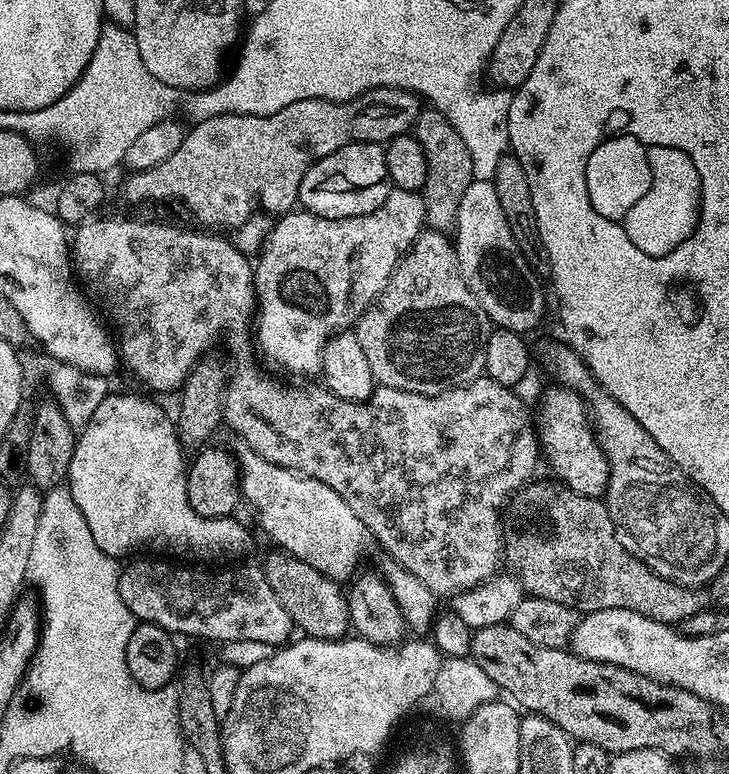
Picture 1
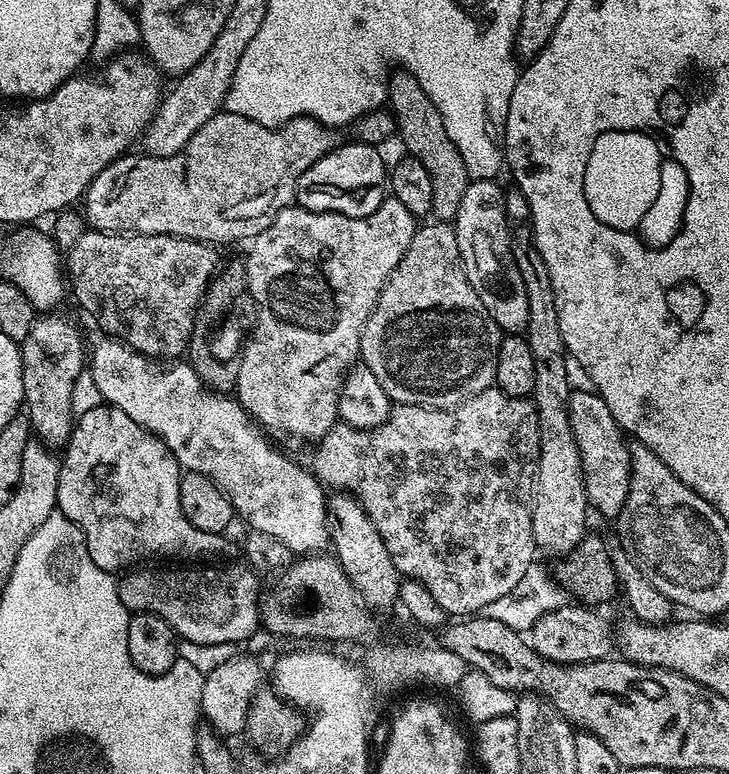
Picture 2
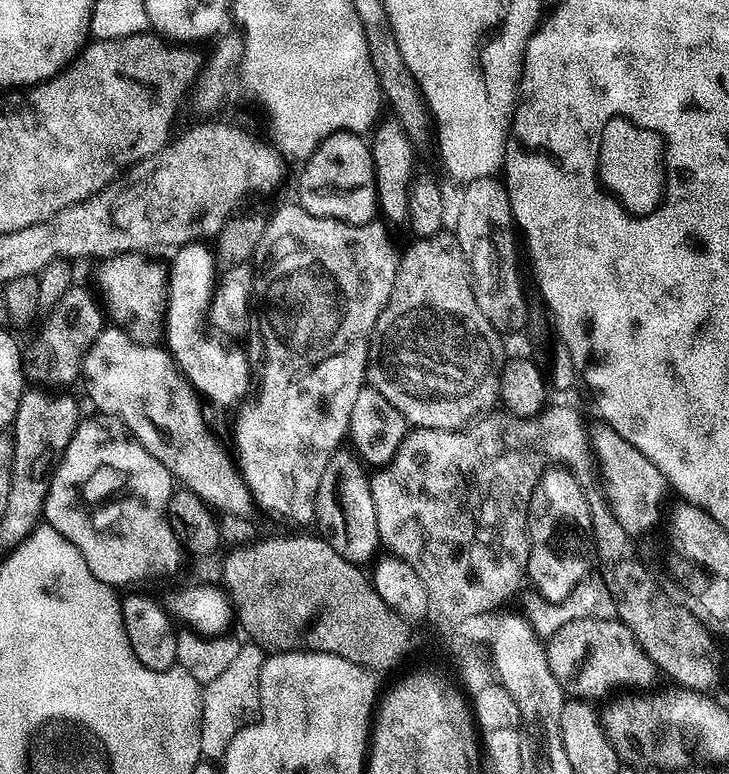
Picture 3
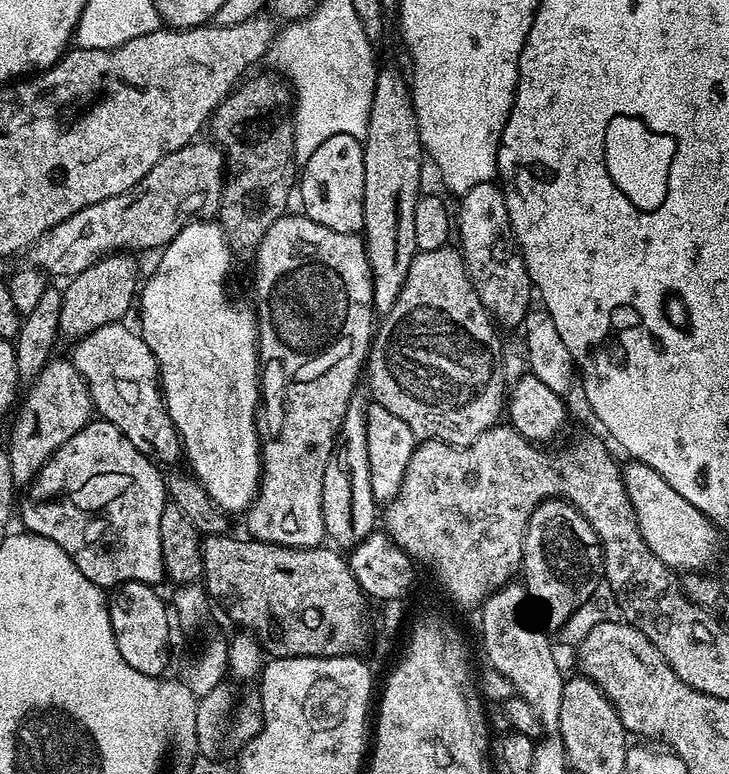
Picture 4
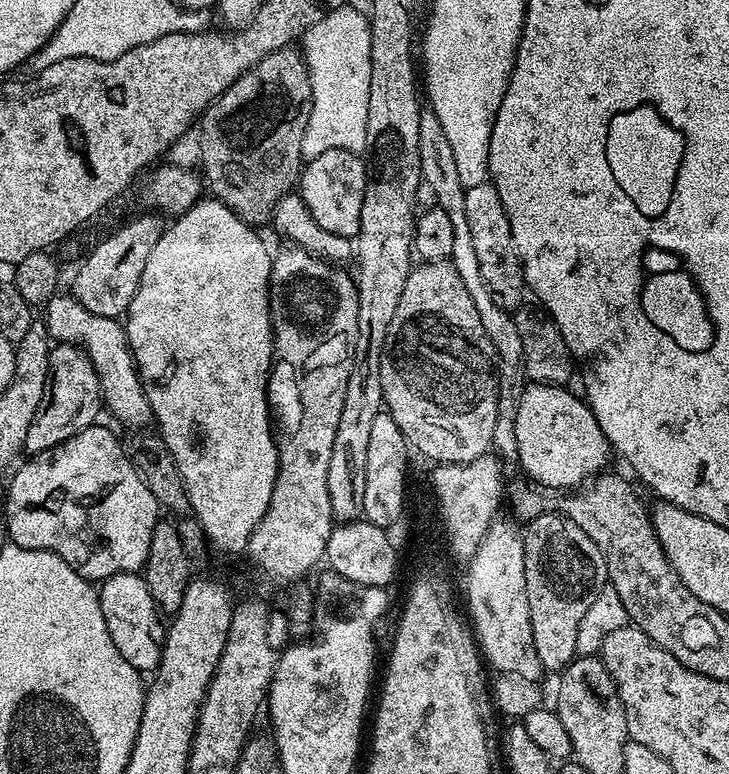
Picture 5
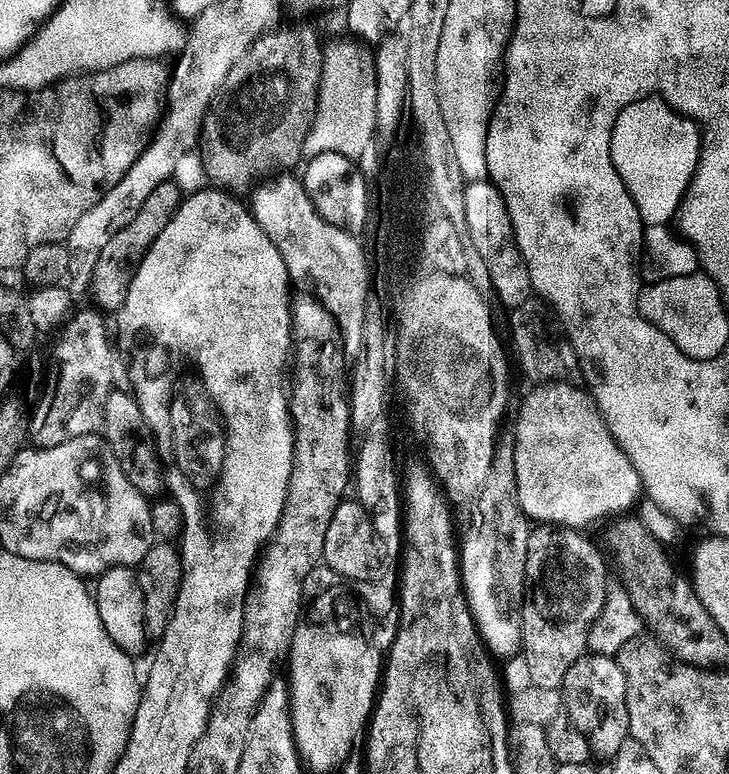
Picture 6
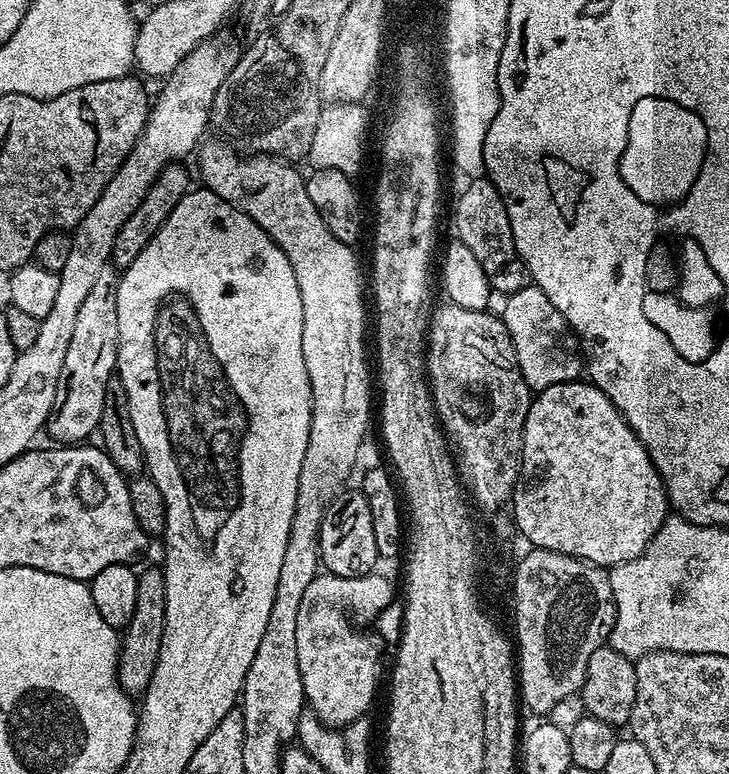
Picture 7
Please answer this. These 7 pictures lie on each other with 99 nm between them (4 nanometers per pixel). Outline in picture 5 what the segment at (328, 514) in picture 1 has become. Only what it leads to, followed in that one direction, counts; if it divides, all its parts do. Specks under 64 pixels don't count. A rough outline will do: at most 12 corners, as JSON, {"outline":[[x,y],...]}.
{"outline":[[71,294],[43,309],[51,339],[76,342],[103,403],[132,428],[153,423],[125,325]]}

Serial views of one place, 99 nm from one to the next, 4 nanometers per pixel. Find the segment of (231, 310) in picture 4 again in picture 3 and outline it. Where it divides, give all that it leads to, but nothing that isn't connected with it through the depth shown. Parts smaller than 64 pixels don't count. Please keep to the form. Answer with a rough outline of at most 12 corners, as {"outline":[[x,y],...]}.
{"outline":[[204,242],[175,249],[167,351],[201,397],[249,395],[248,360],[204,334],[218,279]]}

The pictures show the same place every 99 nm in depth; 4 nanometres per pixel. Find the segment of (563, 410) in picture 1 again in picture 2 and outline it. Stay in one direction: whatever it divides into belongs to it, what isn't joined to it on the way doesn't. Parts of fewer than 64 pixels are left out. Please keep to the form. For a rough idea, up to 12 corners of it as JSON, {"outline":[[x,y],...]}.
{"outline":[[594,390],[568,393],[591,511],[619,517],[630,444]]}

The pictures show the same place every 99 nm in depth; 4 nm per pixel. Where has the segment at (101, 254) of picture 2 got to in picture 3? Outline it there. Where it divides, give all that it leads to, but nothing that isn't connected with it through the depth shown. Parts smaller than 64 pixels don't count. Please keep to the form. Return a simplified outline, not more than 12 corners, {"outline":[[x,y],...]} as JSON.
{"outline":[[139,252],[101,259],[95,291],[134,342],[166,332],[170,272]]}

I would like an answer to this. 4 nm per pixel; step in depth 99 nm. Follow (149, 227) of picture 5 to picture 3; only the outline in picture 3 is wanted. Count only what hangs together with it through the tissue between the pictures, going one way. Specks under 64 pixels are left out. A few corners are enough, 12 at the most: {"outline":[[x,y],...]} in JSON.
{"outline":[[73,286],[43,317],[24,374],[44,390],[82,376],[106,316]]}

